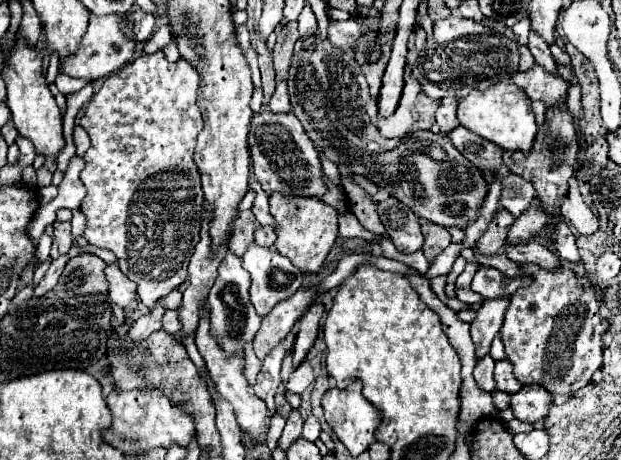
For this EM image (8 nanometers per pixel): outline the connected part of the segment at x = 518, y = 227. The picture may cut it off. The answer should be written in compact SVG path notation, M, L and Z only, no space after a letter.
M535 198L527 208L527 212L523 212L523 216L519 216L511 226L511 232L507 236L507 246L519 246L535 240L535 236L545 228L547 222L549 222L547 214L543 212L539 200Z

